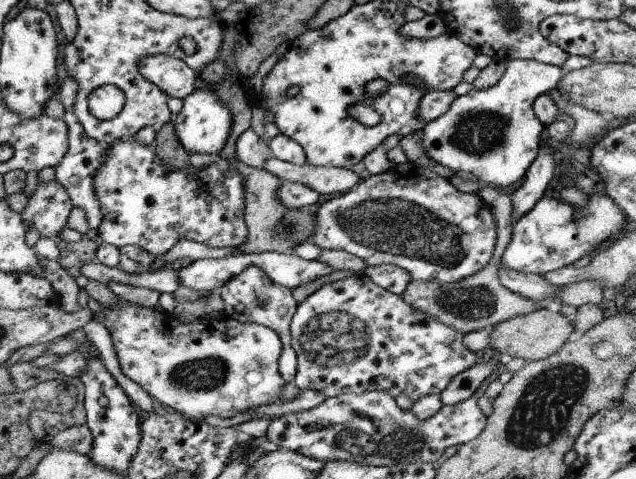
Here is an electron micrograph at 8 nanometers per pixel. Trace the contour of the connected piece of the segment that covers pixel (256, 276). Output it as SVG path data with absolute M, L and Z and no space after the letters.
M249 266L233 276L217 290L223 300L223 310L229 319L242 323L255 323L274 330L280 340L280 355L277 360L279 376L284 382L293 382L296 371L296 356L290 345L290 320L297 304L291 296L291 291L281 284L271 282L265 272L257 266Z

